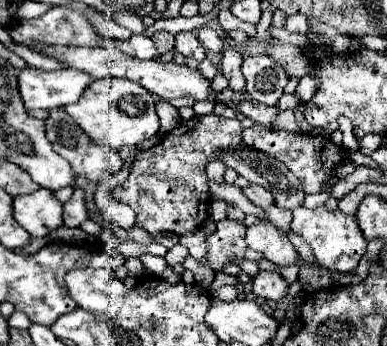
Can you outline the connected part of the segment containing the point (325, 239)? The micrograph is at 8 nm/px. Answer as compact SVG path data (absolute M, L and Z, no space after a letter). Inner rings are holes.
M324 205L314 209L298 207L292 213L294 213L294 219L290 229L312 247L320 267L328 271L338 271L338 273L352 273L358 267L362 255L366 253L366 239L360 231L356 215L346 215L340 209L328 211Z

